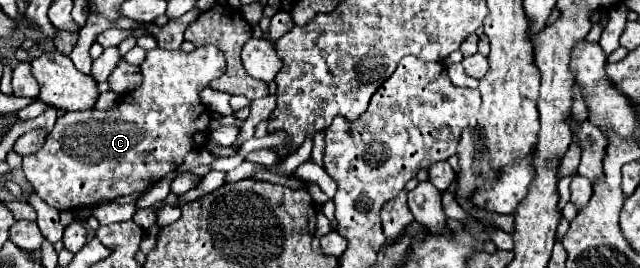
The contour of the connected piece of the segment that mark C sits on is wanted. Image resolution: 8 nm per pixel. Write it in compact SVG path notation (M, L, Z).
M216 46L195 48L185 54L183 50L161 50L153 48L147 52L143 64L139 66L143 74L143 84L125 94L123 102L111 110L87 110L87 112L67 112L57 118L55 128L47 134L43 148L37 154L23 158L23 172L39 198L57 210L75 210L85 206L97 206L103 202L113 202L119 196L141 192L147 186L159 182L167 172L173 172L183 162L185 154L191 150L201 150L209 134L209 108L201 104L199 92L217 76L225 72L225 58Z

